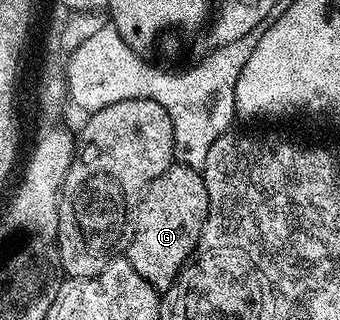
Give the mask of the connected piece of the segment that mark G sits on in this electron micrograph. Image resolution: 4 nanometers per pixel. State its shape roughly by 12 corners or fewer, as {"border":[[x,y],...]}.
{"border":[[174,163],[144,190],[126,259],[157,291],[195,254],[203,172]]}

